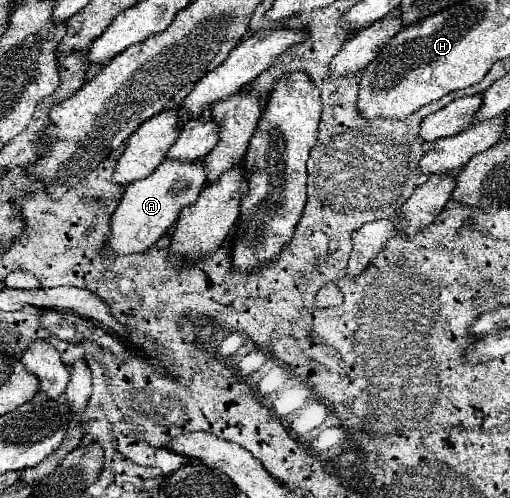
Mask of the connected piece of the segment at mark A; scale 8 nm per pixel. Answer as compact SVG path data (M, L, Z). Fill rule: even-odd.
M165 158L153 174L147 178L135 180L133 184L125 186L125 194L119 202L119 208L115 210L111 218L111 234L109 234L109 250L115 254L131 254L131 252L145 252L149 246L153 246L163 234L169 232L169 228L179 218L181 210L195 202L195 196L199 196L199 190L205 184L205 170L201 158L197 160L173 160Z

